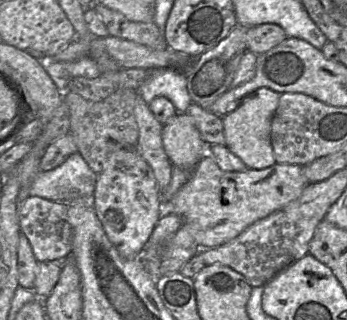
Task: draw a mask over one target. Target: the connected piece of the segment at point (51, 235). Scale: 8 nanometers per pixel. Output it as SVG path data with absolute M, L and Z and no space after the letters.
M28 196L18 211L20 233L25 235L37 262L62 262L72 253L72 228L63 203L49 201L37 196Z

